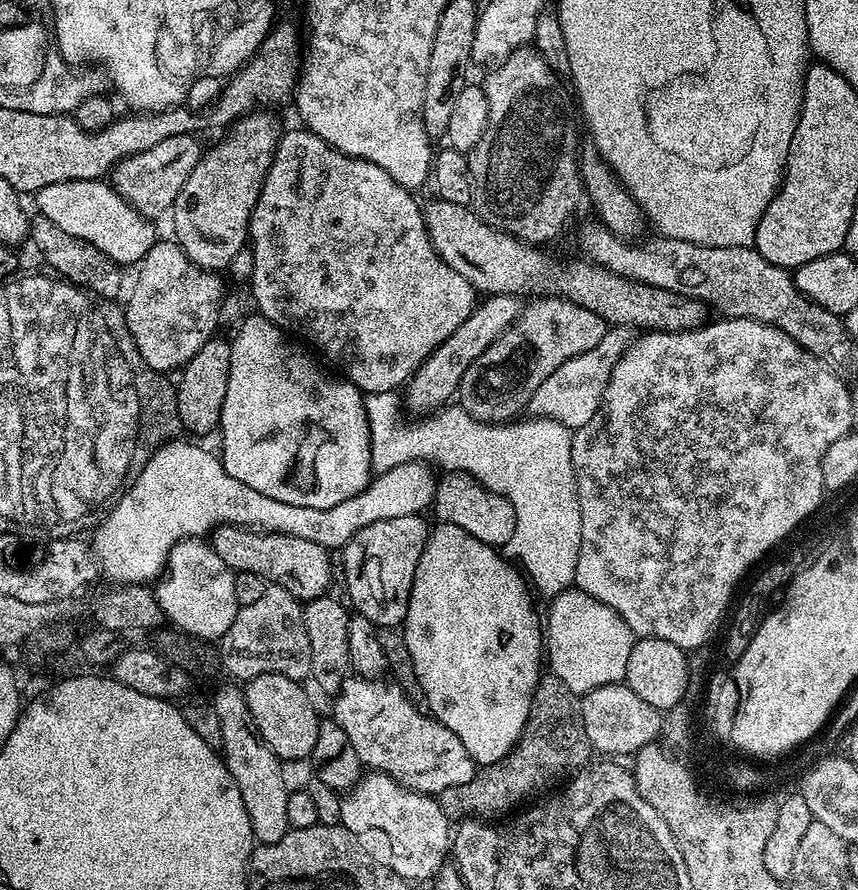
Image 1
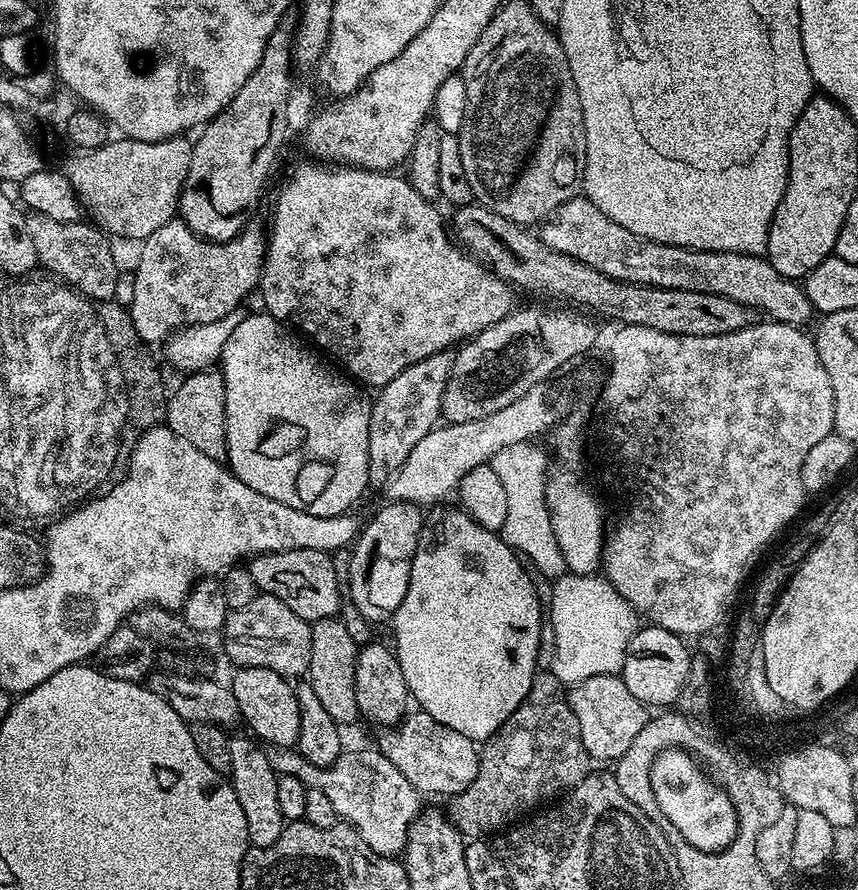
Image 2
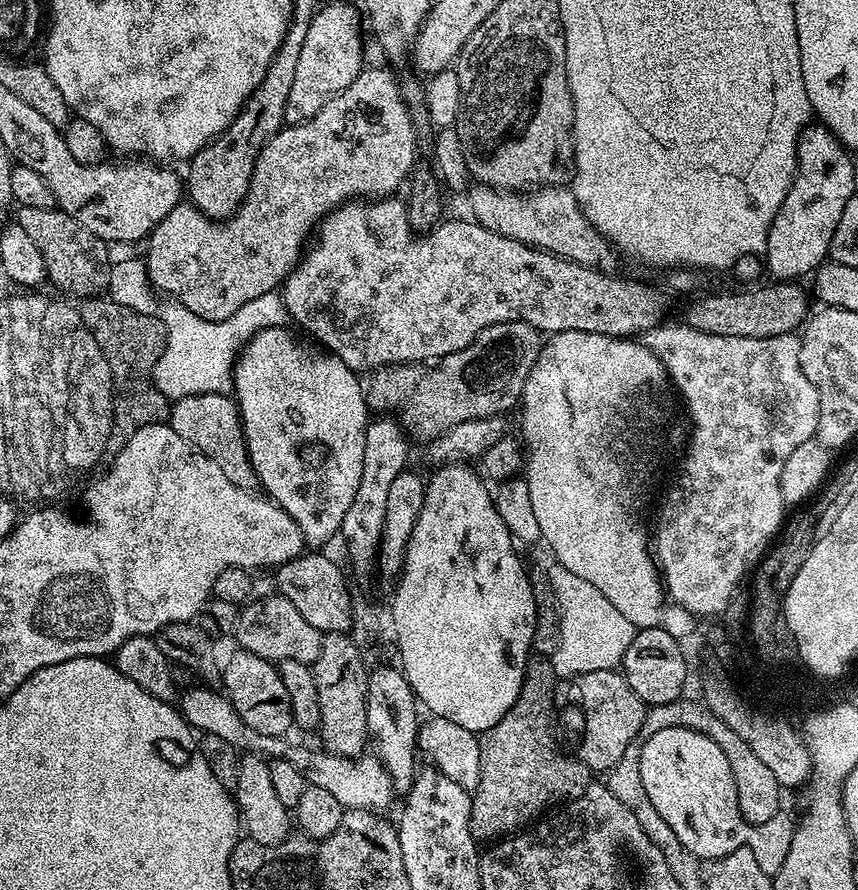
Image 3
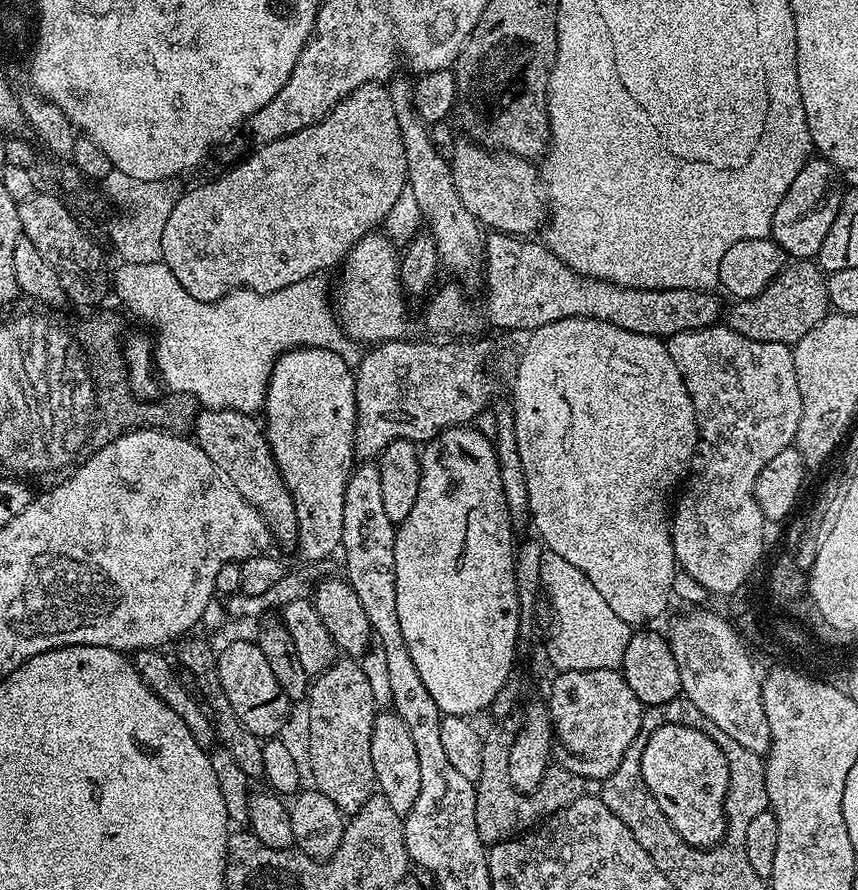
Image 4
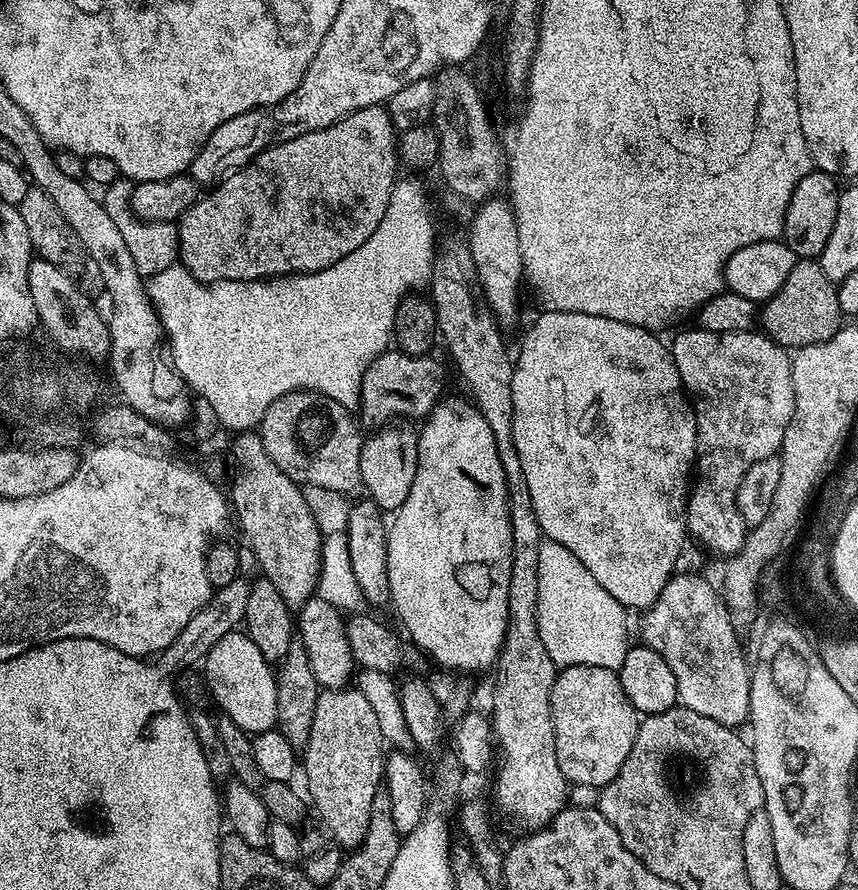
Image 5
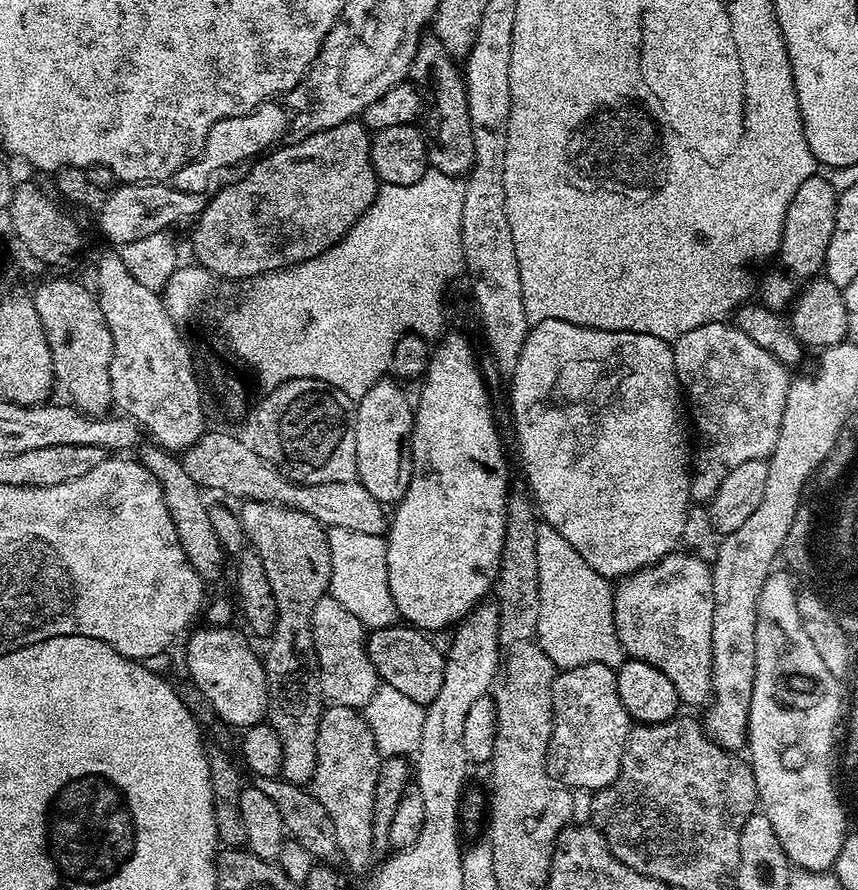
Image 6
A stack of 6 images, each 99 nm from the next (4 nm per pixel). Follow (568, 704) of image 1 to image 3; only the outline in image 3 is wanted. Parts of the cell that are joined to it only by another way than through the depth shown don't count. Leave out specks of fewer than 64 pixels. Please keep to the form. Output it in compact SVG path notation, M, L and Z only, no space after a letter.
M533 655L524 671L522 690L514 706L510 706L508 713L480 736L482 770L478 786L471 793L470 814L470 830L476 841L495 842L507 837L535 821L545 810L578 799L593 783L592 769L575 755L568 753L567 756L556 741L557 683L551 659L544 657L543 660Z

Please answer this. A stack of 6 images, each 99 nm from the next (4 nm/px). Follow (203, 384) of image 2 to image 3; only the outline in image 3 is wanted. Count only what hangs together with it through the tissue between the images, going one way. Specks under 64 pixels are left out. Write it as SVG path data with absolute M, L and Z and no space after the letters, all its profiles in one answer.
M194 394L175 401L170 408L170 423L174 434L190 442L200 452L205 452L211 460L234 482L234 486L252 490L257 487L258 477L248 457L244 441L244 427L240 421L240 407L231 395Z

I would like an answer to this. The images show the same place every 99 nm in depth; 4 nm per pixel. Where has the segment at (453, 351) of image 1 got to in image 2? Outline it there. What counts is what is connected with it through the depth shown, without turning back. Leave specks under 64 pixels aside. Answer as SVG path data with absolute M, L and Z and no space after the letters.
M451 351L430 354L414 366L406 366L386 387L379 389L371 401L370 414L370 474L368 483L373 489L383 489L392 475L400 469L402 462L410 458L410 450L426 438L442 420L442 398L450 382L452 362Z

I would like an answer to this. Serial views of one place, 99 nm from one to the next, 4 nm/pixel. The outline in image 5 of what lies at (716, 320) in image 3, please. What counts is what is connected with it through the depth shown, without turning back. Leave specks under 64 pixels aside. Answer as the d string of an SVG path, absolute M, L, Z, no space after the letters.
M800 258L783 282L782 288L776 294L765 300L758 312L758 324L765 336L769 336L773 342L779 344L785 350L795 350L814 346L814 342L826 342L842 326L842 313L838 306L837 285L826 274L822 274L822 266L819 259Z

